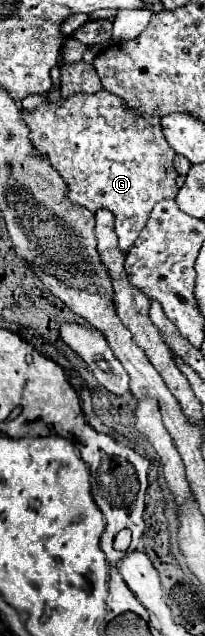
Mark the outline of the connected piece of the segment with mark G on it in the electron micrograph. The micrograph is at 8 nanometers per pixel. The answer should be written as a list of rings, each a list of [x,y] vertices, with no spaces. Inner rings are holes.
[[[97,91],[97,93],[91,93],[91,95],[87,95],[87,93],[75,93],[75,95],[67,97],[65,101],[59,101],[59,103],[43,101],[37,109],[33,109],[33,111],[25,111],[25,109],[21,109],[21,113],[23,113],[23,121],[25,121],[25,125],[29,127],[31,143],[33,143],[33,147],[35,147],[37,157],[45,157],[45,159],[49,159],[51,167],[53,167],[53,169],[61,175],[61,179],[67,183],[67,191],[65,191],[67,199],[69,199],[71,203],[75,203],[75,205],[81,205],[81,207],[89,209],[91,213],[95,213],[97,209],[109,209],[109,211],[113,213],[113,217],[115,217],[115,231],[117,231],[117,235],[119,235],[119,249],[121,249],[123,253],[129,253],[129,249],[133,247],[133,243],[135,243],[135,239],[139,237],[141,229],[145,227],[145,223],[147,223],[149,213],[153,211],[153,207],[155,207],[159,201],[163,201],[163,199],[175,199],[175,195],[177,195],[177,191],[179,191],[177,185],[175,185],[177,171],[175,171],[175,167],[173,167],[175,151],[171,151],[171,147],[169,147],[167,141],[163,139],[163,133],[161,133],[161,125],[159,125],[159,121],[157,121],[155,117],[137,117],[133,111],[127,111],[127,107],[123,105],[123,101],[119,103],[119,97],[115,97],[115,95],[109,93],[109,91]]]

